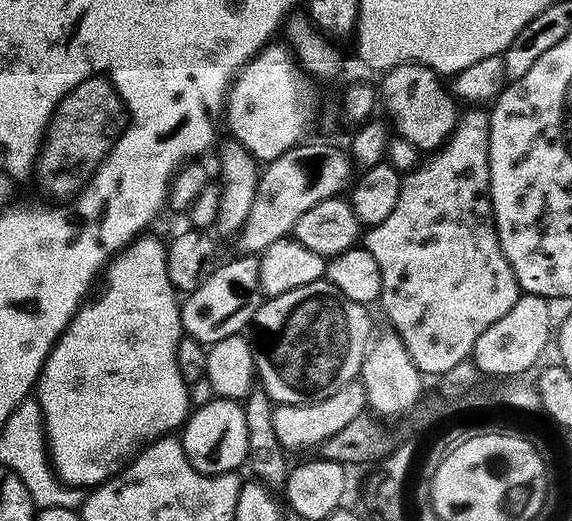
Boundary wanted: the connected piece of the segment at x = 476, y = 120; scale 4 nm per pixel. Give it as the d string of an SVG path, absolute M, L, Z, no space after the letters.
M469 107L457 118L457 126L453 128L453 133L445 144L439 149L432 150L429 157L420 162L416 169L404 174L399 187L399 200L395 203L395 208L391 210L391 215L383 219L383 223L372 226L364 234L363 248L371 251L371 256L375 258L375 263L379 263L379 275L381 276L381 296L379 306L385 312L388 324L403 339L403 347L407 347L407 355L411 355L411 363L422 375L437 373L444 375L451 371L453 367L458 367L464 361L470 360L473 356L475 339L491 327L491 323L496 323L498 319L503 319L511 307L515 307L517 298L521 296L521 288L517 285L515 271L507 263L507 259L501 250L501 241L497 237L497 224L493 218L493 200L489 198L489 115L484 108Z

